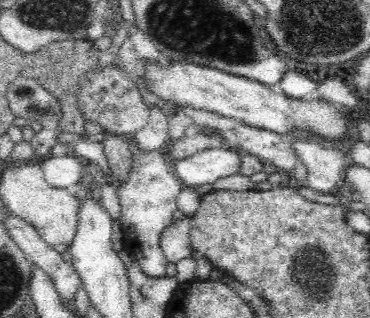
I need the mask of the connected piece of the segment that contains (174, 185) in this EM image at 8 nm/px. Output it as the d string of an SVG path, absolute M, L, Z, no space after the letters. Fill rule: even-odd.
M130 137L129 150L131 150L131 165L129 165L127 179L116 186L121 206L119 222L135 230L137 251L144 257L139 259L139 266L143 273L147 277L165 277L168 259L159 246L159 235L163 227L169 227L174 221L177 197L184 186L167 170L166 155L160 149L141 151L137 140Z

